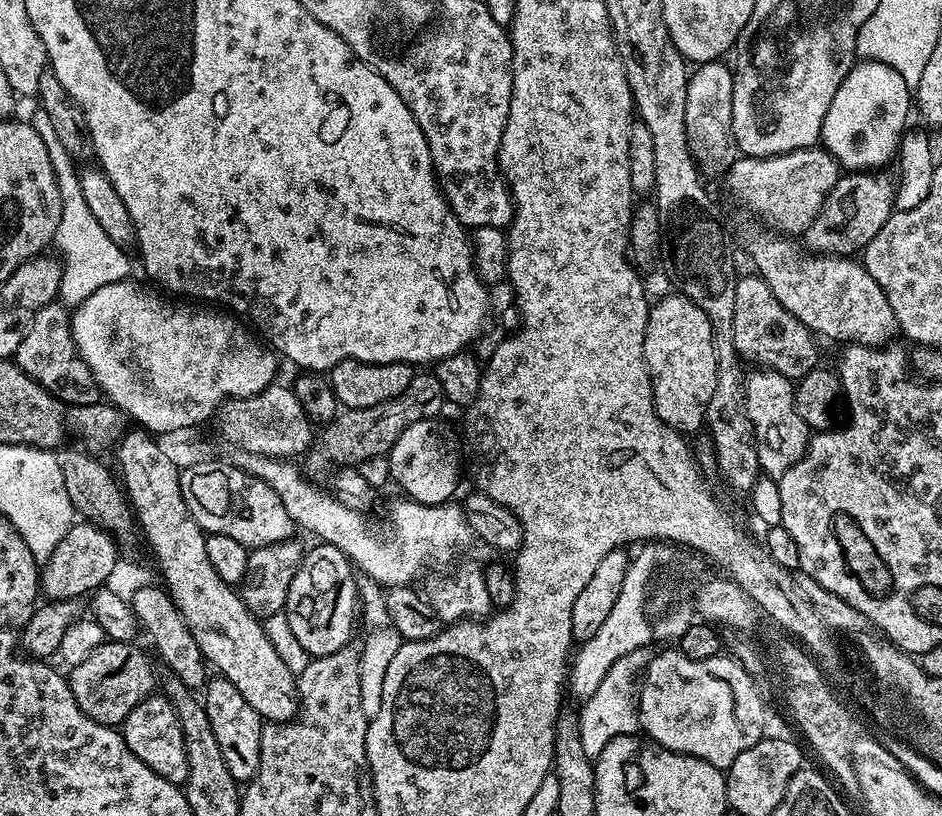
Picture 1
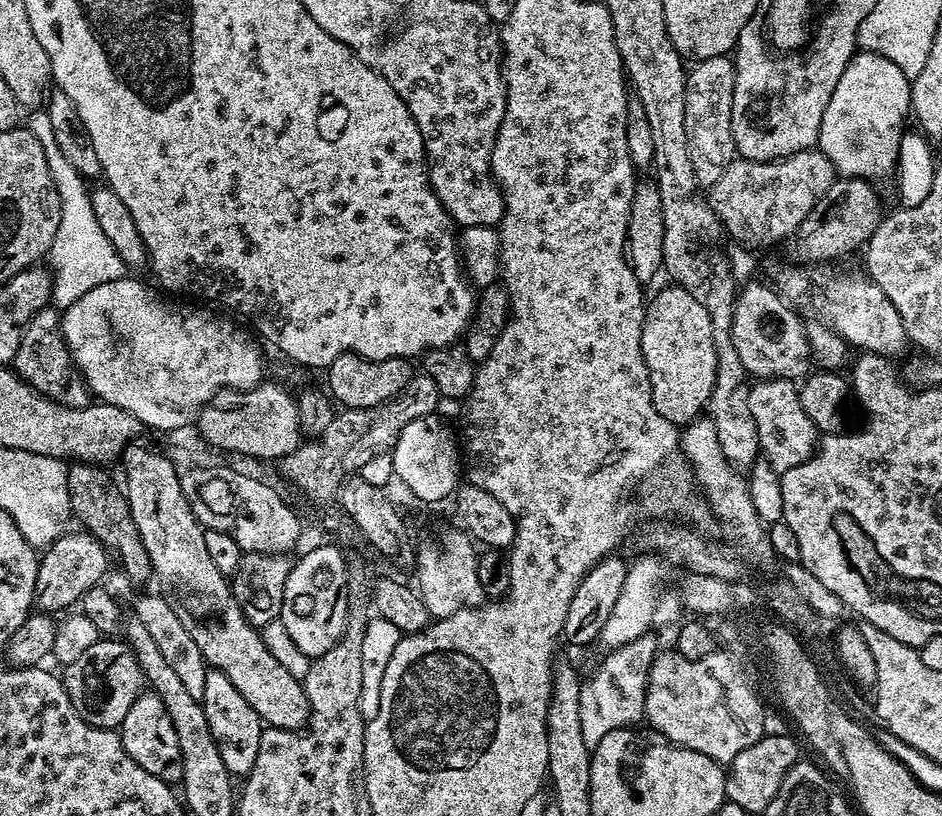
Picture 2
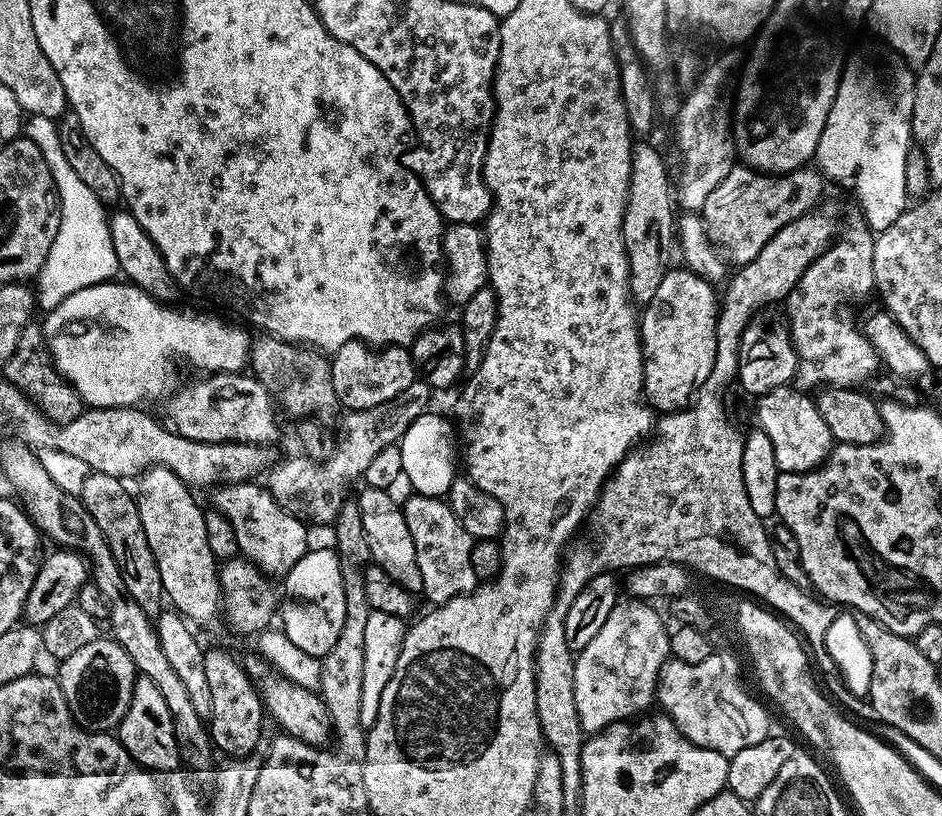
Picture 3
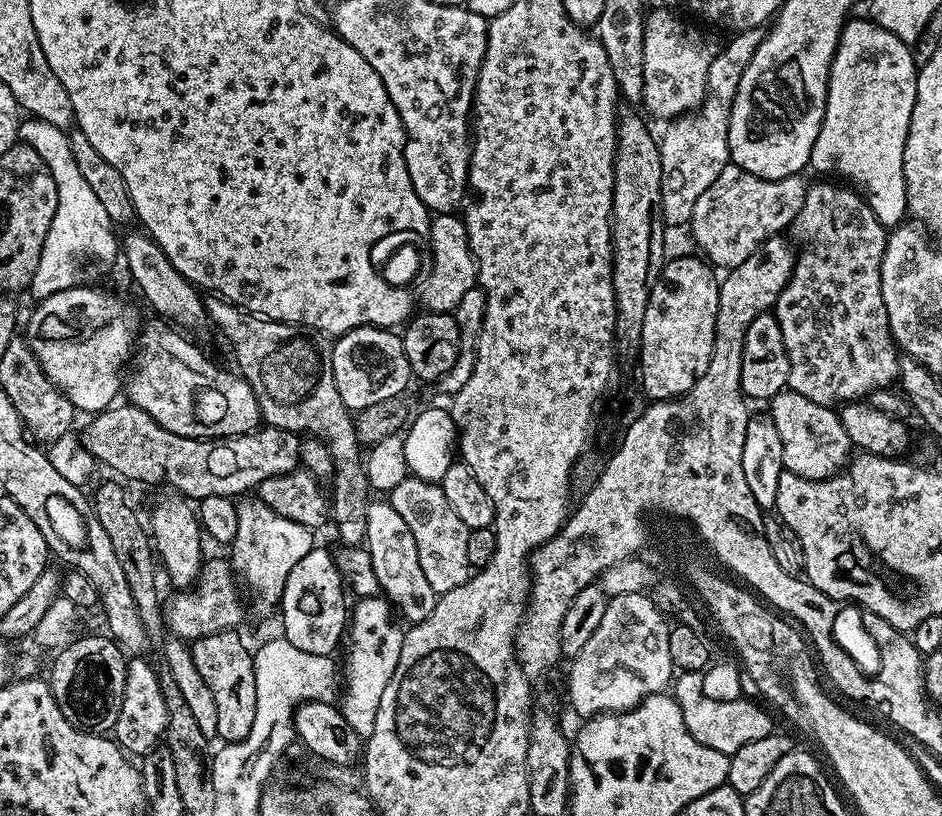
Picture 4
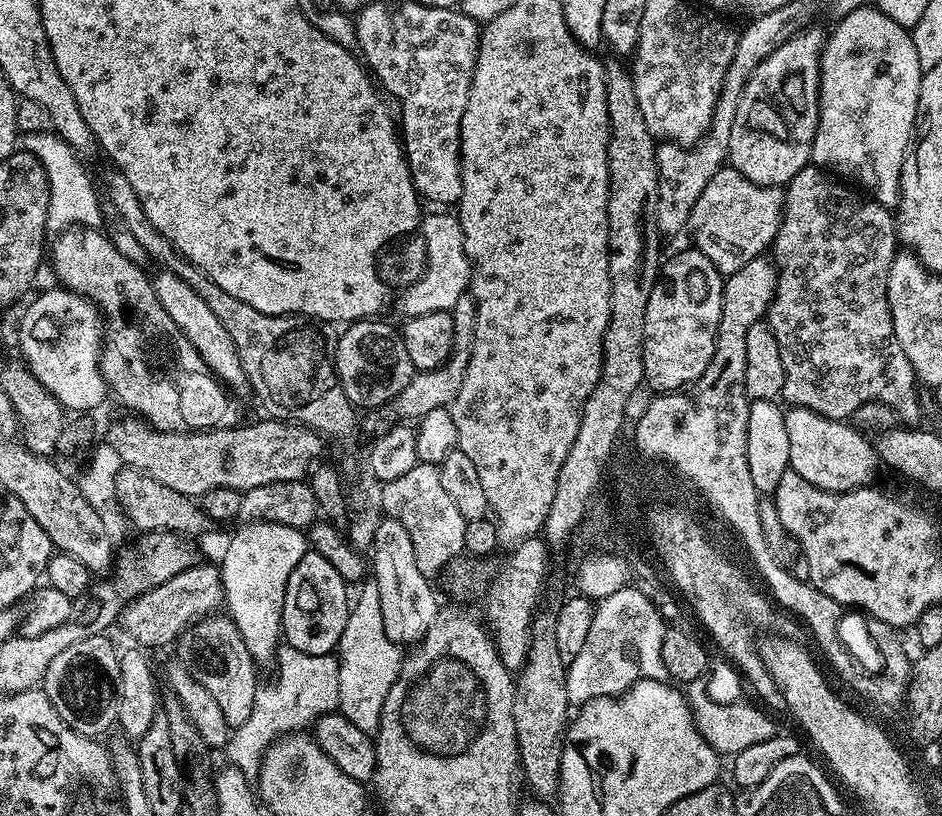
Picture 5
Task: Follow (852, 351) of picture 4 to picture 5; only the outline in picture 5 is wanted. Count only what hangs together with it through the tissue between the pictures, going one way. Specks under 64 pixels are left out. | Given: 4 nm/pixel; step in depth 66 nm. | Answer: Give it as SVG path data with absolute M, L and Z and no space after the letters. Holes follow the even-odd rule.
M809 166L798 170L798 174L794 174L794 178L784 188L784 213L780 216L780 228L776 231L776 238L770 245L770 256L776 265L776 289L772 294L772 300L768 304L768 311L766 313L766 323L770 326L770 330L774 334L774 339L778 341L778 350L782 354L782 370L784 371L784 391L782 393L783 399L788 399L789 405L798 408L809 408L814 410L818 414L822 414L826 418L831 420L847 421L851 416L856 413L863 404L884 404L888 408L891 408L895 419L904 426L916 426L919 425L920 420L920 404L916 401L916 392L912 389L912 386L917 385L916 371L910 366L910 358L906 358L906 350L902 350L902 342L898 342L898 338L894 334L894 322L890 318L890 302L888 301L888 287L886 286L886 278L888 277L888 271L892 265L892 259L896 256L898 251L898 237L896 234L896 222L893 213L880 205L877 200L869 198L867 195L861 194L859 191L853 190L847 183L841 182L839 179L833 178L825 169L815 166Z

